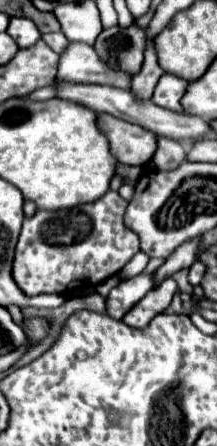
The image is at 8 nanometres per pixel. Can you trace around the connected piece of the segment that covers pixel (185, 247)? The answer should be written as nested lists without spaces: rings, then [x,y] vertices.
[[[190,240],[190,242],[182,244],[182,246],[180,246],[170,258],[166,258],[166,262],[152,274],[154,284],[158,286],[164,278],[176,274],[178,270],[182,270],[182,268],[190,268],[192,262],[194,262],[194,254],[196,254],[196,250],[198,250],[198,240]]]

